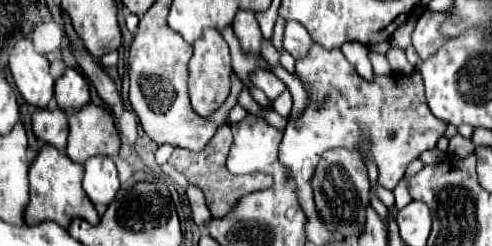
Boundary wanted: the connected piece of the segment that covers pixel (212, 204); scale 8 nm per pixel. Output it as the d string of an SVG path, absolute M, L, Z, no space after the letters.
M223 126L221 130L217 130L215 138L209 142L209 146L203 152L195 154L195 152L189 152L189 150L175 148L171 158L167 160L173 168L177 168L181 174L185 174L189 184L203 190L207 206L209 206L209 210L215 218L225 218L235 208L235 204L239 202L241 196L247 196L247 194L255 192L255 176L233 176L233 174L229 174L227 166L225 166L225 160L227 160L231 144L233 144L231 128Z

